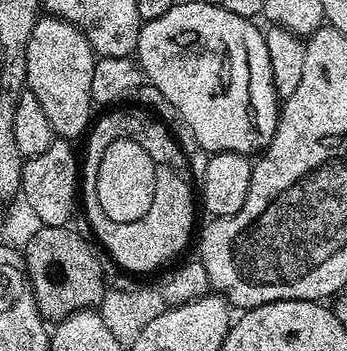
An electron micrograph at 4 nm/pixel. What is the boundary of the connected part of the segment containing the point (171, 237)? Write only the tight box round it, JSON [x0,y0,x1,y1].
[81,164,197,272]

